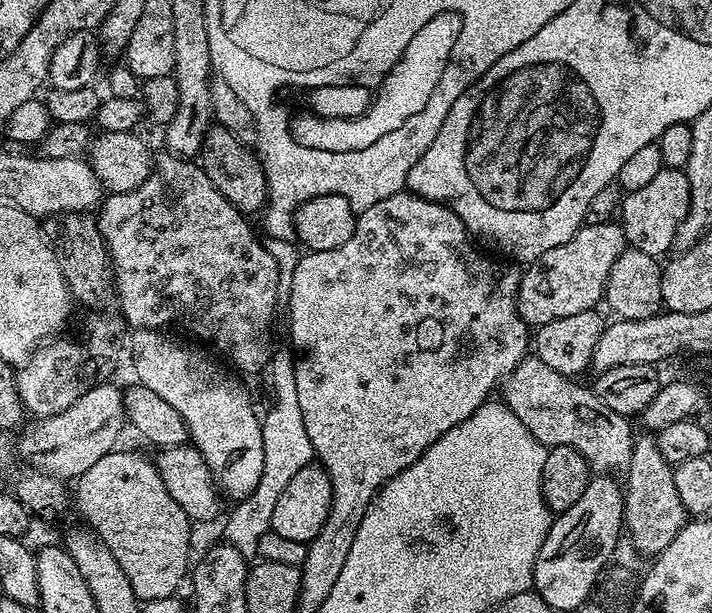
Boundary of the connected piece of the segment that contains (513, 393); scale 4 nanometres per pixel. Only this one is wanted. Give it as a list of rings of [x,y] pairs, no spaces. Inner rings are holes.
[[[535,354],[524,357],[524,361],[504,379],[503,403],[522,422],[538,442],[548,448],[574,446],[596,474],[616,474],[620,468],[627,469],[634,443],[634,431],[629,417],[619,416],[606,402],[598,399],[591,387],[584,388],[575,379],[550,370]]]

